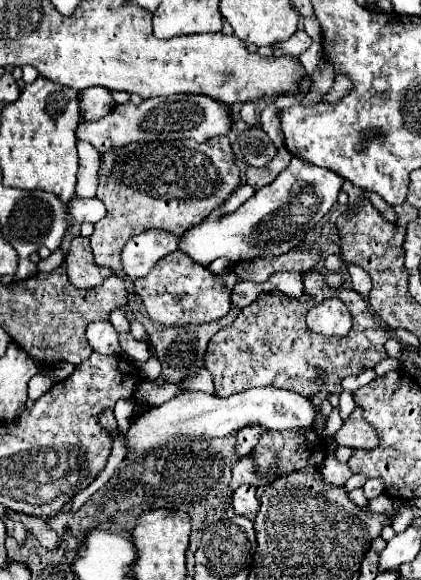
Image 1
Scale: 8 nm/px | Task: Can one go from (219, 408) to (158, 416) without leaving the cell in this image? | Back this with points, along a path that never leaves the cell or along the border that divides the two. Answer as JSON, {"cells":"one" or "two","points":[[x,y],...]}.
{"cells":"one","points":[[197,409]]}

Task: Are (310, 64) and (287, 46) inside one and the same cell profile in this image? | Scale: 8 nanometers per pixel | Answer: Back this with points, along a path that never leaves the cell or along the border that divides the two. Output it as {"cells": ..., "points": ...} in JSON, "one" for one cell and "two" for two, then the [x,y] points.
{"cells":"two","points":[[297,58],[302,53],[304,53],[304,51],[307,51],[310,48],[310,45],[312,45],[313,41]]}

